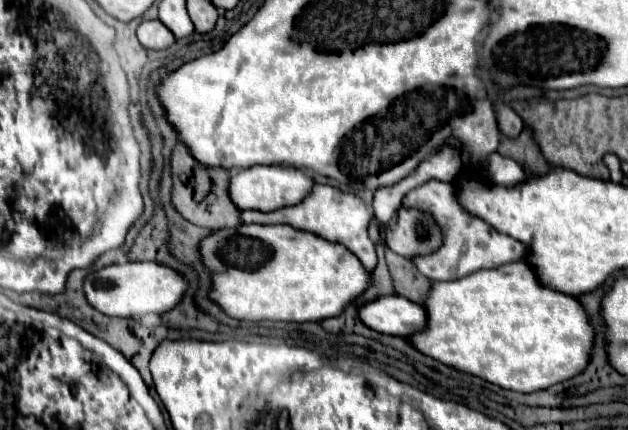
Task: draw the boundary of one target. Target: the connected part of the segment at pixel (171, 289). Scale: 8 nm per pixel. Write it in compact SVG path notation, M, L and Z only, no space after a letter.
M126 262L90 272L84 284L88 302L108 316L130 318L134 314L164 314L176 308L188 290L188 280L162 262Z

